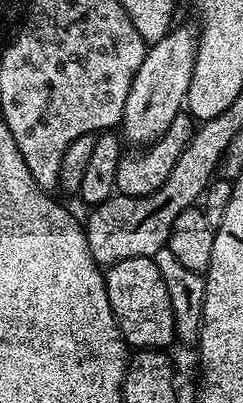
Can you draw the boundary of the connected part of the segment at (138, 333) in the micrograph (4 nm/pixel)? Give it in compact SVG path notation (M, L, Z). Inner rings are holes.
M128 257L119 263L109 264L104 271L106 292L112 305L114 319L122 331L122 339L134 349L166 349L169 343L175 342L174 318L172 317L172 301L168 293L168 285L164 285L164 277L151 257Z

